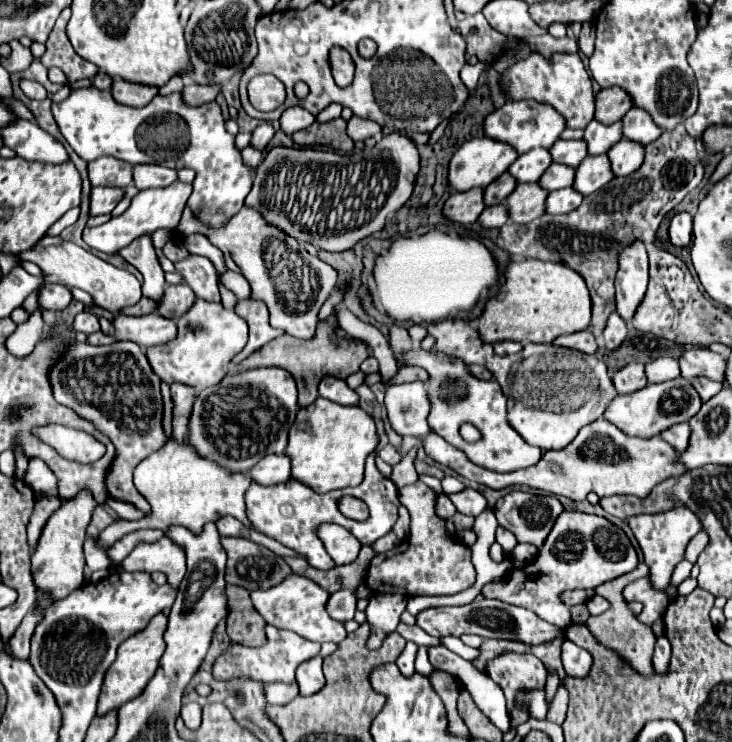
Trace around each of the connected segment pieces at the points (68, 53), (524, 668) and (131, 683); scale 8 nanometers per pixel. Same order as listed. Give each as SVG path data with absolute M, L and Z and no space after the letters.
M65 8L53 28L53 32L49 34L49 40L47 40L47 50L45 54L41 56L41 64L45 68L53 68L53 66L59 66L65 74L67 74L67 80L69 82L77 82L81 78L95 78L99 68L95 68L95 64L83 60L81 56L77 56L71 48L71 42L65 34L65 26L71 18L71 10Z
M507 652L489 662L487 674L505 692L507 708L511 714L511 724L517 726L519 722L525 722L529 716L527 716L527 712L523 712L521 708L515 706L515 694L517 694L517 690L543 688L547 682L545 664L539 658L535 658L533 654Z
M157 614L145 630L129 636L117 650L117 660L113 662L113 666L107 670L105 674L105 682L103 682L103 690L99 696L99 706L97 706L97 714L105 714L113 708L123 706L125 702L133 700L135 696L139 696L143 692L143 688L147 686L147 682L153 678L157 666L159 666L159 658L165 652L165 640L163 640L163 628L167 628L167 616L165 614Z

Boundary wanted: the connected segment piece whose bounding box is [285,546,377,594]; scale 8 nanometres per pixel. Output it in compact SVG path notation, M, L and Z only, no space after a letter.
M363 546L361 554L357 556L357 560L353 564L345 564L345 566L335 566L331 570L317 570L311 568L305 560L301 558L285 558L287 564L293 568L295 574L299 576L307 576L309 580L317 582L323 590L337 592L339 588L347 588L351 592L355 592L359 588L359 584L363 584L365 580L365 572L367 572L367 564L371 562L371 558L377 552L371 546Z

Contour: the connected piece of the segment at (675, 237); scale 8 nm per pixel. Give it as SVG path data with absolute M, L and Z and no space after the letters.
M679 212L673 216L671 226L669 226L669 236L675 246L689 246L691 242L691 214L689 212Z

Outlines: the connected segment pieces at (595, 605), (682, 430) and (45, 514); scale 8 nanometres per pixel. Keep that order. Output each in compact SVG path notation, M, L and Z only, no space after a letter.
M595 596L593 600L589 600L589 602L587 602L587 610L589 610L589 614L591 614L591 616L603 614L603 612L609 609L609 607L609 602L601 596Z
M687 422L675 424L675 428L667 428L667 432L661 432L661 438L669 442L677 452L683 452L689 440L689 424Z
M37 494L35 498L35 508L31 514L31 520L27 524L27 544L29 550L33 550L39 542L41 530L45 526L45 522L49 520L49 516L61 506L61 498L57 494Z

